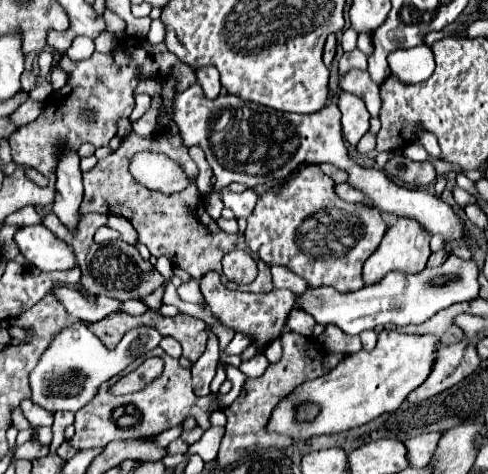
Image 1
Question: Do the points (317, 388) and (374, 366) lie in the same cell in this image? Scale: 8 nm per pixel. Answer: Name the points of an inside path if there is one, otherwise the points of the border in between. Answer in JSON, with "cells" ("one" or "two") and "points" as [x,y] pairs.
{"cells":"one","points":[[359,372]]}

